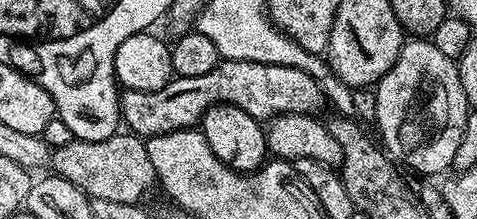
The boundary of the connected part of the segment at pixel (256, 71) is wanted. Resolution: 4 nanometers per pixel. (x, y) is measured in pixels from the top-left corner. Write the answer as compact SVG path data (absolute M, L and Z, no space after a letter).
M223 59L209 73L201 77L172 77L164 87L156 91L124 90L119 96L119 113L128 132L140 137L164 135L170 131L185 131L194 128L202 120L203 114L213 105L228 103L237 105L237 109L245 109L254 119L270 121L276 115L306 115L318 112L323 103L323 88L321 83L309 77L301 69L293 69L285 65L265 65L249 61L233 61Z

